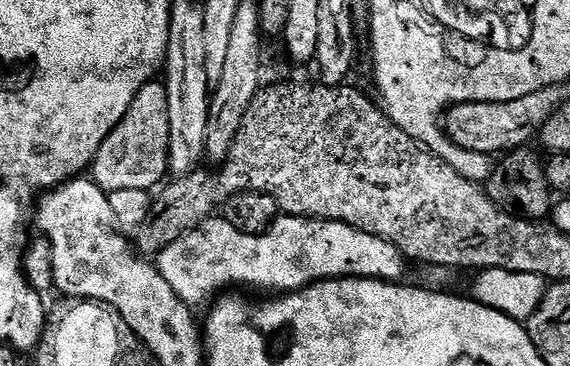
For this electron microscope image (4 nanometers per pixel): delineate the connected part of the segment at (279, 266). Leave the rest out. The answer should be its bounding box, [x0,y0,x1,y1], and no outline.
[156,215,408,307]

